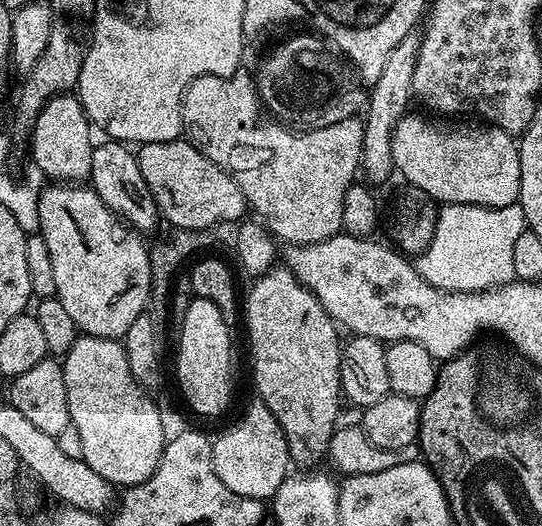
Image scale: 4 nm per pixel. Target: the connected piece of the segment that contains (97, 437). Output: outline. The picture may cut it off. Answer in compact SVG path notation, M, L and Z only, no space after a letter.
M78 335L71 350L63 357L61 369L63 382L67 386L69 423L75 426L75 430L79 430L79 438L83 441L83 459L87 466L91 466L91 470L95 470L95 474L99 474L99 478L108 484L122 489L147 482L151 474L155 474L167 443L167 435L165 436L165 428L161 425L161 412L149 397L152 395L138 384L131 374L131 366L127 366L124 343L111 338Z

